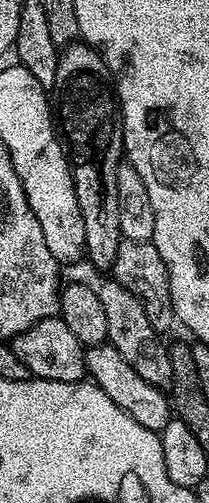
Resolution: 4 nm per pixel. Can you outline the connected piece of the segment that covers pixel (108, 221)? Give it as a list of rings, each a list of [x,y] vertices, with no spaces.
[[[75,42],[60,52],[54,86],[50,89],[50,103],[57,133],[67,145],[66,151],[72,165],[74,194],[78,198],[78,210],[86,230],[84,250],[87,263],[92,263],[96,268],[111,269],[122,239],[118,226],[118,166],[124,156],[124,123],[120,117],[120,101],[116,98],[114,77],[93,45]]]

